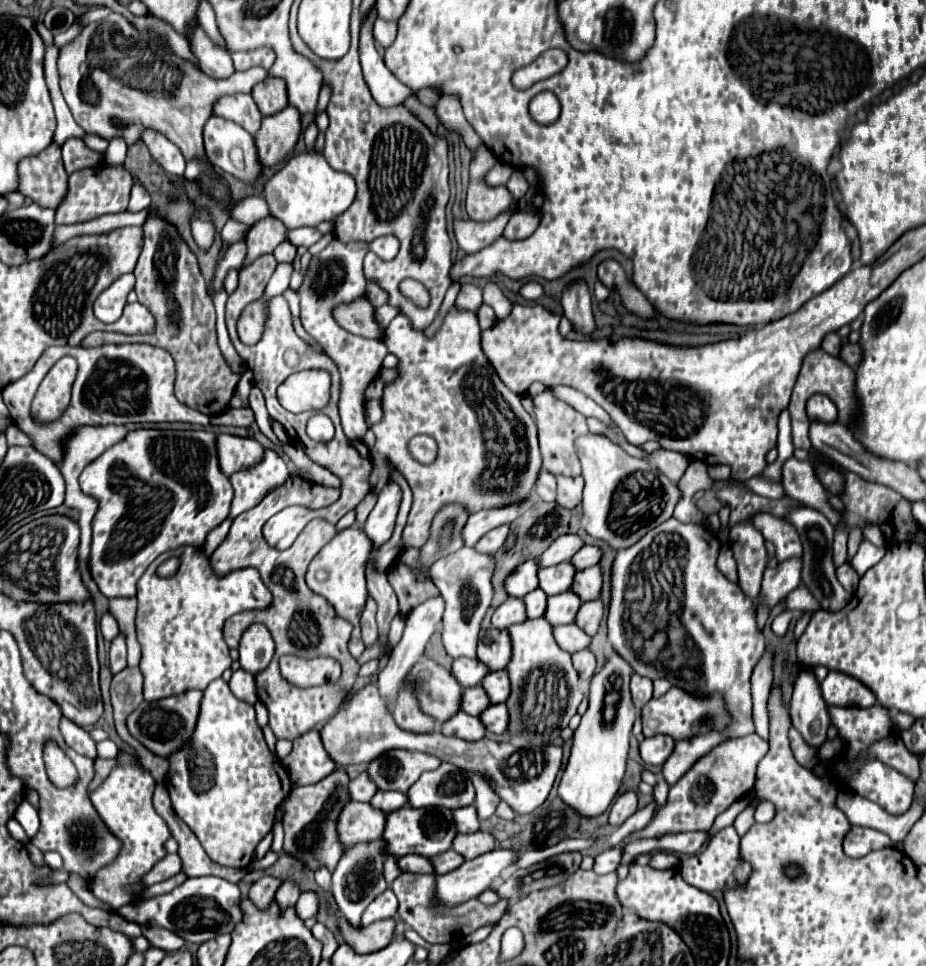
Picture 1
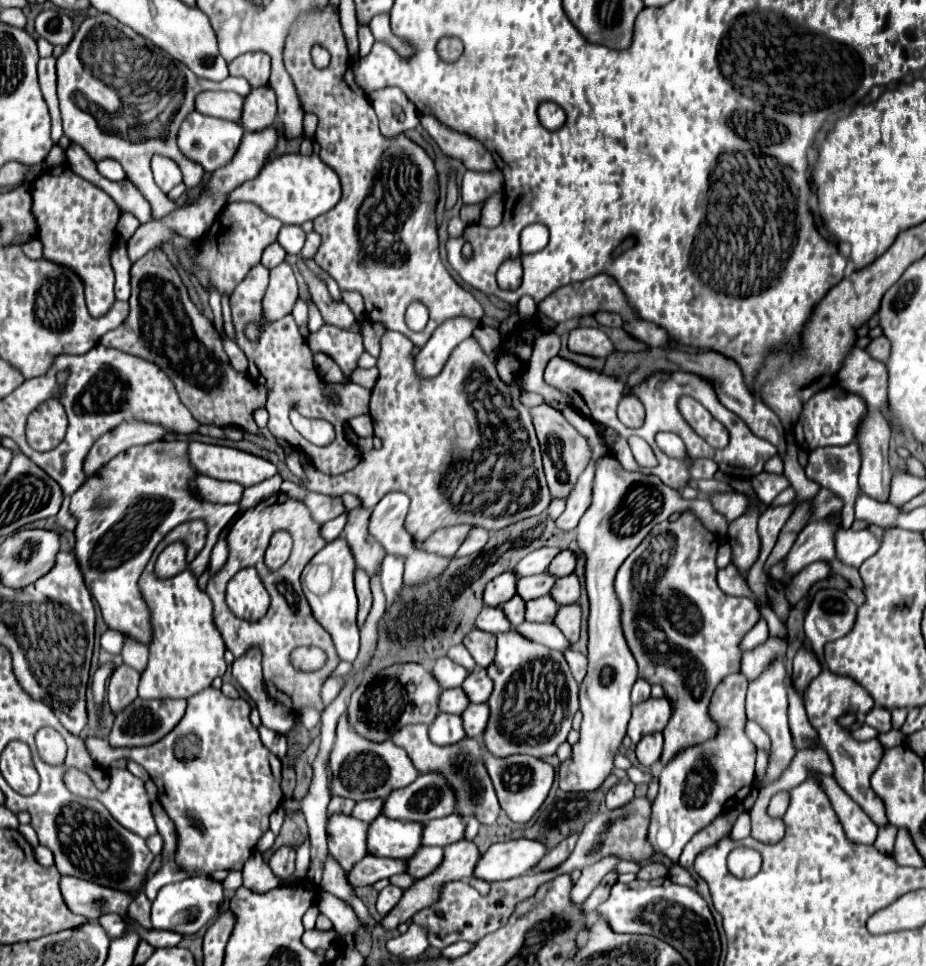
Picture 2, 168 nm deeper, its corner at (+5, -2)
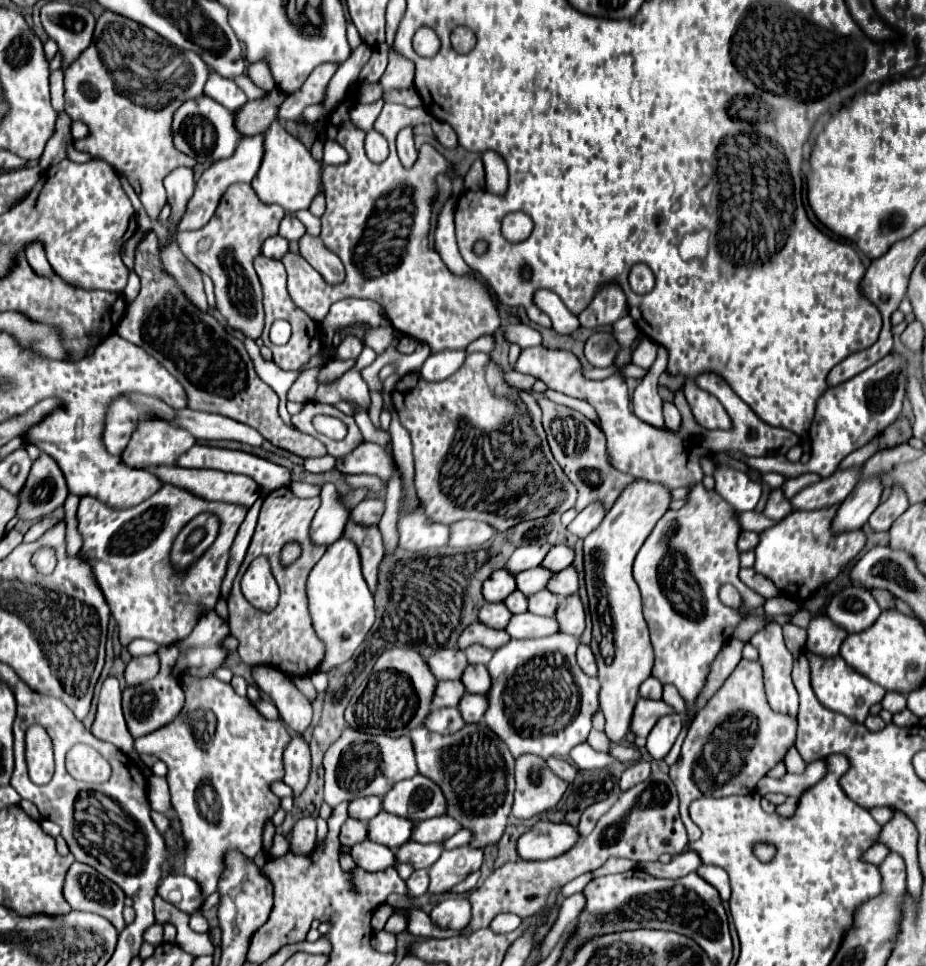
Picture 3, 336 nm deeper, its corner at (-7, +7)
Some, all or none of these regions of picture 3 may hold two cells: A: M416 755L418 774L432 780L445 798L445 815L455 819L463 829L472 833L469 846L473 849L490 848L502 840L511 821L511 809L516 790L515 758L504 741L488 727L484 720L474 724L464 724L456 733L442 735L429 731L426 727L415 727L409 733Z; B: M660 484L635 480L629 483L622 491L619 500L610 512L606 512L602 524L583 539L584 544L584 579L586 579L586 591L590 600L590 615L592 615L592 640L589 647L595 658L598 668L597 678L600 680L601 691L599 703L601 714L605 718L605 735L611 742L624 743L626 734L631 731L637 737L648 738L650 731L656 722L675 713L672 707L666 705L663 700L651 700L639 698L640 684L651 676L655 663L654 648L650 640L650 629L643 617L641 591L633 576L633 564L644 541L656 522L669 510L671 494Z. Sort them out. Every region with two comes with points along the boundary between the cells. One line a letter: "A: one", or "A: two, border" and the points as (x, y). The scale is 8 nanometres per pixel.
A: one
B: two, border (639, 698), (633, 706), (629, 730)

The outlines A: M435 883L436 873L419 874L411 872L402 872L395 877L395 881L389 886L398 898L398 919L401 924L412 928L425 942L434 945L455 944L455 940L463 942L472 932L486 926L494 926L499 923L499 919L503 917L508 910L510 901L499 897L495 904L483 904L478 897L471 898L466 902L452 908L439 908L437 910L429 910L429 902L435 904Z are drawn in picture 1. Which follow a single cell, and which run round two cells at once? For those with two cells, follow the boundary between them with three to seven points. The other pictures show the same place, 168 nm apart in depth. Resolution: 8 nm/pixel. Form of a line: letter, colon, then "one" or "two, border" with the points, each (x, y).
A: one

